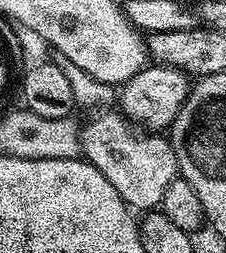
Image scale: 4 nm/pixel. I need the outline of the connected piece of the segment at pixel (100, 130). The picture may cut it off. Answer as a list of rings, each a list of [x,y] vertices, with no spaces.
[[[101,110],[98,116],[80,125],[81,156],[119,190],[119,198],[130,209],[153,210],[158,207],[167,186],[178,179],[173,141],[168,135],[146,130],[122,116],[117,110]]]

